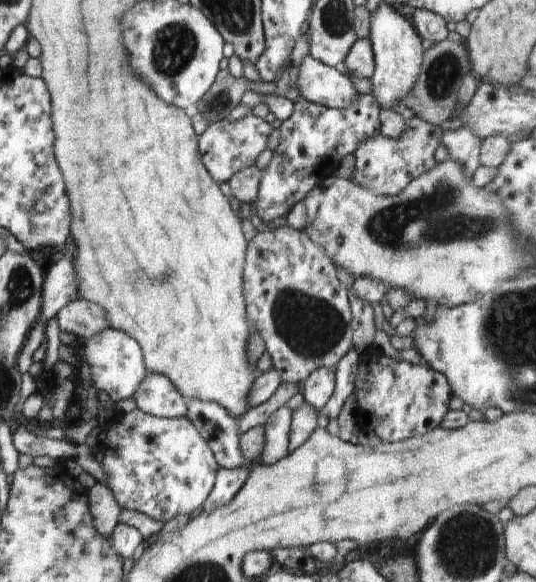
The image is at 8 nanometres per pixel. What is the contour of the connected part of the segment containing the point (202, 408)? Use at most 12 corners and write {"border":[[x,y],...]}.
{"border":[[198,398],[185,416],[220,468],[255,465],[242,455],[236,420]]}

